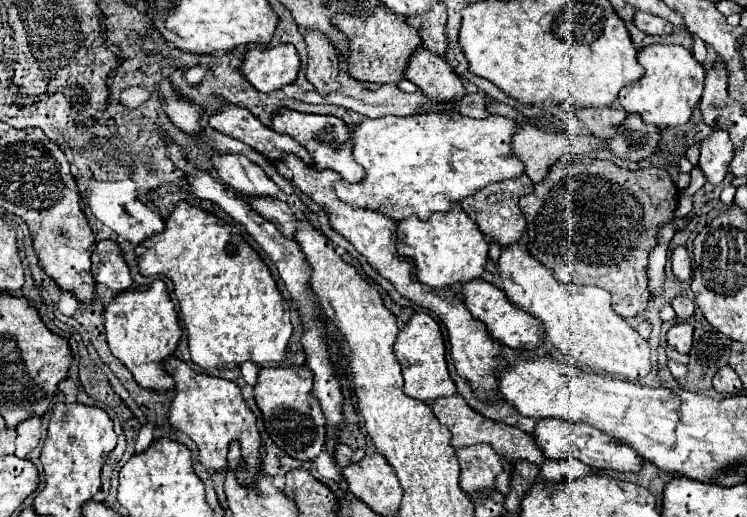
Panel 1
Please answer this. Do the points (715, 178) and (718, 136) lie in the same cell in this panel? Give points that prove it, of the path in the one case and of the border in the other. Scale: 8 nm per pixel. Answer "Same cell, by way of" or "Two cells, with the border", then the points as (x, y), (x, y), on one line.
Same cell, by way of (719, 175)

